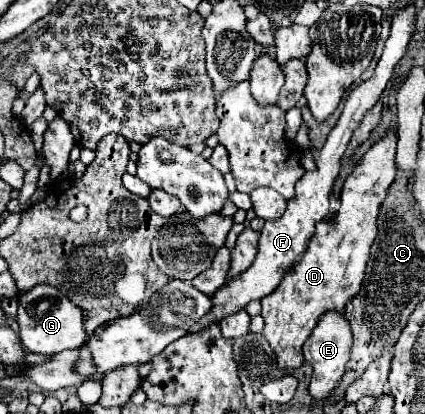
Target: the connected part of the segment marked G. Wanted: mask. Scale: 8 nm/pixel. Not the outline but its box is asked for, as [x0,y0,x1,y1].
[17,284,87,354]

